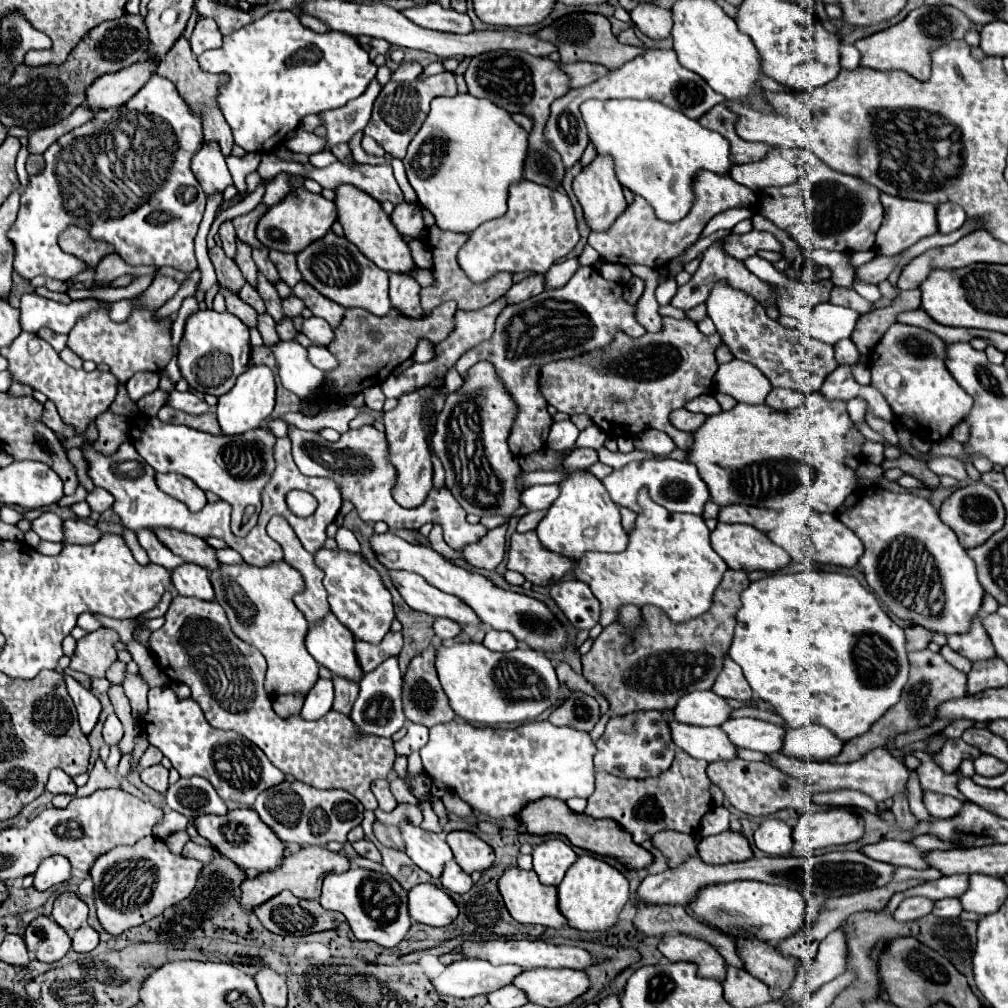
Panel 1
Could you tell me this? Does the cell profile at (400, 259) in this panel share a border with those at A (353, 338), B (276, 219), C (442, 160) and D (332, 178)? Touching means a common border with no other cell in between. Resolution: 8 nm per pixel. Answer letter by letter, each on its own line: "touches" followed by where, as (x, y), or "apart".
A: apart
B: touches (336, 211)
C: apart
D: touches (359, 190)

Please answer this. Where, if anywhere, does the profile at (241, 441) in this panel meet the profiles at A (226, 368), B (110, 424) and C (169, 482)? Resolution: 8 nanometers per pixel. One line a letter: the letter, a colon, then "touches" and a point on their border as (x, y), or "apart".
A: apart
B: touches (129, 428)
C: touches (183, 475)

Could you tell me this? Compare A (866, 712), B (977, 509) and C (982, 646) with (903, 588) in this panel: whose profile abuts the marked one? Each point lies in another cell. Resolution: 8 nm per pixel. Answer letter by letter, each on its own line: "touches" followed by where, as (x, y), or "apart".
A: touches (879, 601)
B: touches (951, 529)
C: touches (968, 630)

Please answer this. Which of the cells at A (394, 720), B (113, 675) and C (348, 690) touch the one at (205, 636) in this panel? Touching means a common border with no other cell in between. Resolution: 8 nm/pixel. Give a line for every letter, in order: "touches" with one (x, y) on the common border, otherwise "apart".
A: touches (375, 735)
B: apart
C: touches (341, 713)

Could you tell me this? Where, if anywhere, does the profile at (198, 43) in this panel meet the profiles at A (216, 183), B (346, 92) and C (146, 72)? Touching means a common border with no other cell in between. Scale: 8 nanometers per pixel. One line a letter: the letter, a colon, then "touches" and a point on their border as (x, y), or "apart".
A: apart
B: touches (213, 47)
C: apart

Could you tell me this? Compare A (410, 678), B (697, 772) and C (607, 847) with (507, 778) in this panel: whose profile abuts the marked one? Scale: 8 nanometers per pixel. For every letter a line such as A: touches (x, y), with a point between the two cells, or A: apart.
A: touches (443, 722)
B: touches (594, 785)
C: touches (540, 799)

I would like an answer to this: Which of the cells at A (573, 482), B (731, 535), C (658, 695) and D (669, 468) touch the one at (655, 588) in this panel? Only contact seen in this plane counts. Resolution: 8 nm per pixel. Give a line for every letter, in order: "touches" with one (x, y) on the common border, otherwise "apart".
A: touches (605, 551)
B: touches (716, 552)
C: touches (689, 619)
D: touches (660, 504)

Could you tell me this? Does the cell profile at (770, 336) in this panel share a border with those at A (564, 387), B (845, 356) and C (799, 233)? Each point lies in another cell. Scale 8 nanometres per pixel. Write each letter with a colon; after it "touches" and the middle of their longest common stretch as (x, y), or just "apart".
A: touches (720, 336)
B: touches (834, 356)
C: apart

